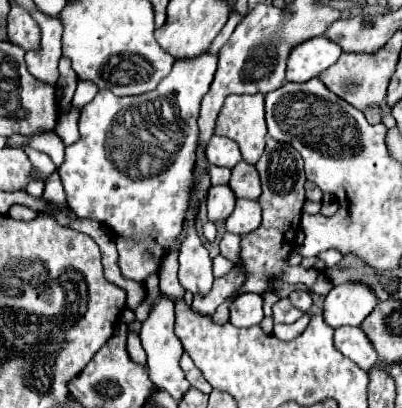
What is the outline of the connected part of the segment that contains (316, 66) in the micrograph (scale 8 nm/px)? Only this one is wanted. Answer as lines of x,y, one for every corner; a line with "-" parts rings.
315,37
297,45
287,61
287,81
303,83
329,69
341,57
341,47
327,37

